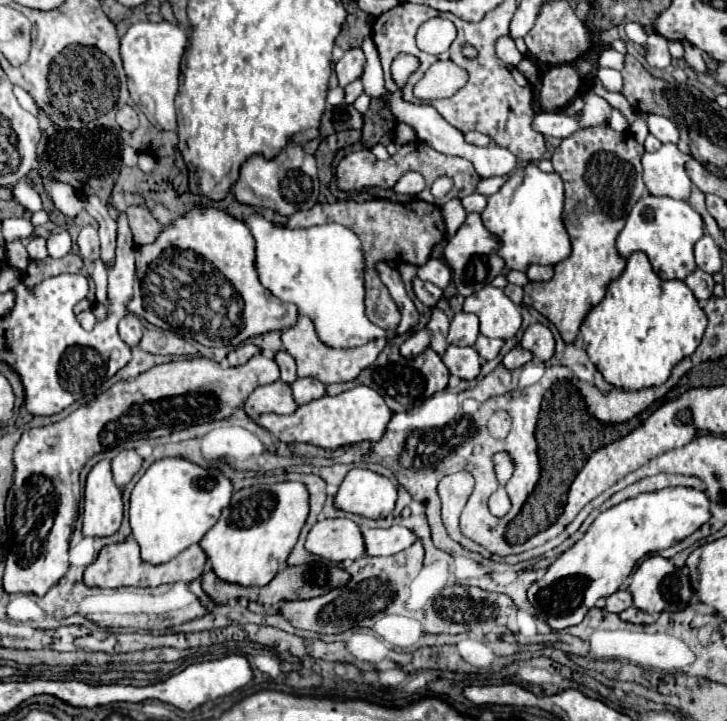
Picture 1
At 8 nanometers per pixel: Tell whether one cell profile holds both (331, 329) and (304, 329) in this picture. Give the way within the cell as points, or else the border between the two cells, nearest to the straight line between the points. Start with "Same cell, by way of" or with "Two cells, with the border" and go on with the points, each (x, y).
Two cells, with the border (298, 315), (310, 317), (318, 337), (326, 345), (336, 349), (359, 347), (372, 339), (379, 339), (383, 336), (388, 338)

